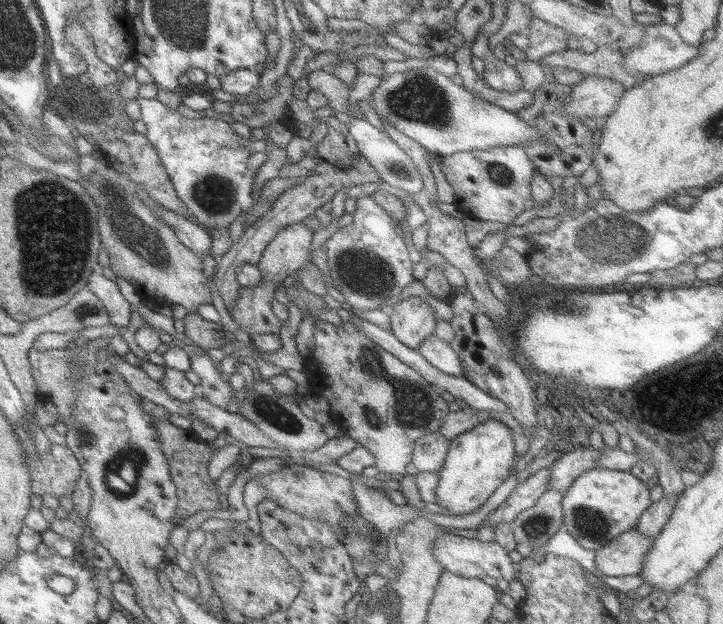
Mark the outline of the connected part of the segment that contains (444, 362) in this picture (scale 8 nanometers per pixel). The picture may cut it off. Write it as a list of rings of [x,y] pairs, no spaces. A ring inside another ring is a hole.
[[[433,333],[423,339],[416,352],[443,374],[463,376],[463,368],[457,354],[449,347],[449,342],[441,341]]]

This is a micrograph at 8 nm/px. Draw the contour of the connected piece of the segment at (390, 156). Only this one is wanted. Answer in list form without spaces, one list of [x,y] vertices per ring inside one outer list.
[[[351,118],[347,127],[348,133],[354,140],[357,150],[376,170],[381,181],[395,189],[401,189],[402,193],[408,193],[409,196],[423,190],[425,185],[422,183],[420,174],[416,171],[412,160],[387,135],[373,127],[365,119]]]

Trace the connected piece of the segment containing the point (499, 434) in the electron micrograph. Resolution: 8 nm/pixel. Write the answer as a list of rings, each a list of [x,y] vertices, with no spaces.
[[[493,418],[483,423],[478,422],[471,430],[448,440],[448,450],[436,472],[438,477],[434,503],[443,508],[445,515],[461,516],[477,511],[508,476],[515,461],[509,429]]]

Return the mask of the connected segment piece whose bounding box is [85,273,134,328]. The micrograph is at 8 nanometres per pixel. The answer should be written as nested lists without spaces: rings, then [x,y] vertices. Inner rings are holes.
[[[92,273],[87,279],[85,289],[95,295],[104,306],[105,312],[109,315],[109,324],[117,328],[129,325],[129,316],[134,308],[120,294],[116,282],[111,282],[101,274]]]

